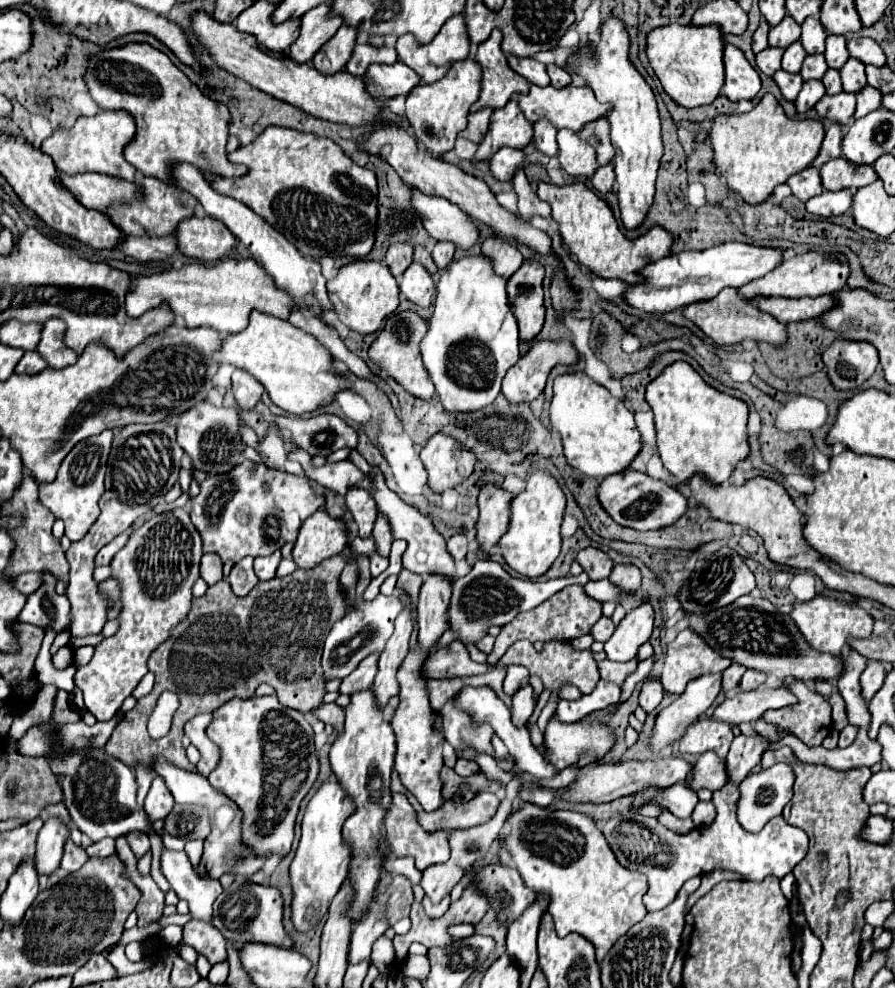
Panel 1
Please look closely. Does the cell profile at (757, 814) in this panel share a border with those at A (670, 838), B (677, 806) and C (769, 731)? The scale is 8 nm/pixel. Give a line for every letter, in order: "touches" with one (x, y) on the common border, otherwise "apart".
A: touches (741, 824)
B: apart
C: apart

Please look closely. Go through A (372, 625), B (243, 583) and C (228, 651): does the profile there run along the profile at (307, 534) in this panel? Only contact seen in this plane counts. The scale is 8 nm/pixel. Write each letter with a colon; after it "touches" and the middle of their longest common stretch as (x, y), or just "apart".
A: apart
B: apart
C: touches (321, 560)

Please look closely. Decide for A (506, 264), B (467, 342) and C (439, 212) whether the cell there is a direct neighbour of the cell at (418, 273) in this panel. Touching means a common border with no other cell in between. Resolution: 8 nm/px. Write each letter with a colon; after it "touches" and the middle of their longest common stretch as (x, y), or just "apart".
A: apart
B: touches (434, 294)
C: apart

